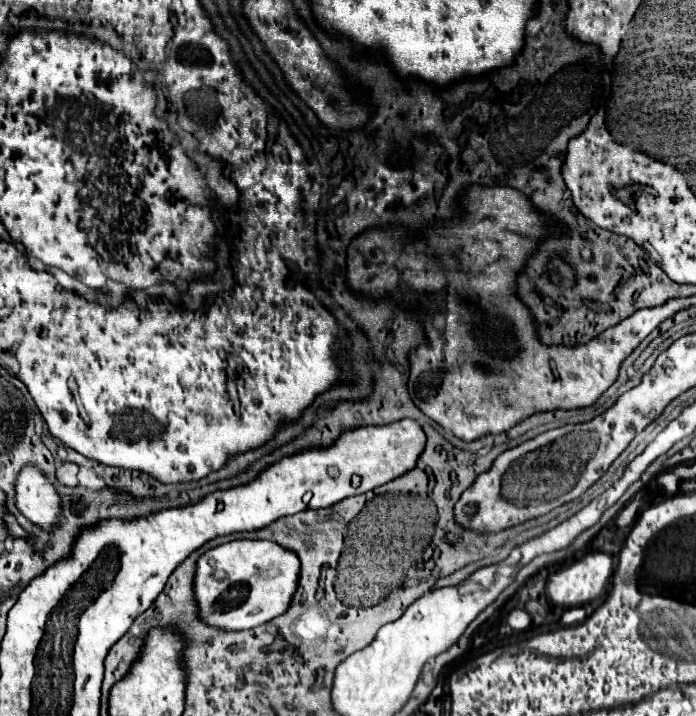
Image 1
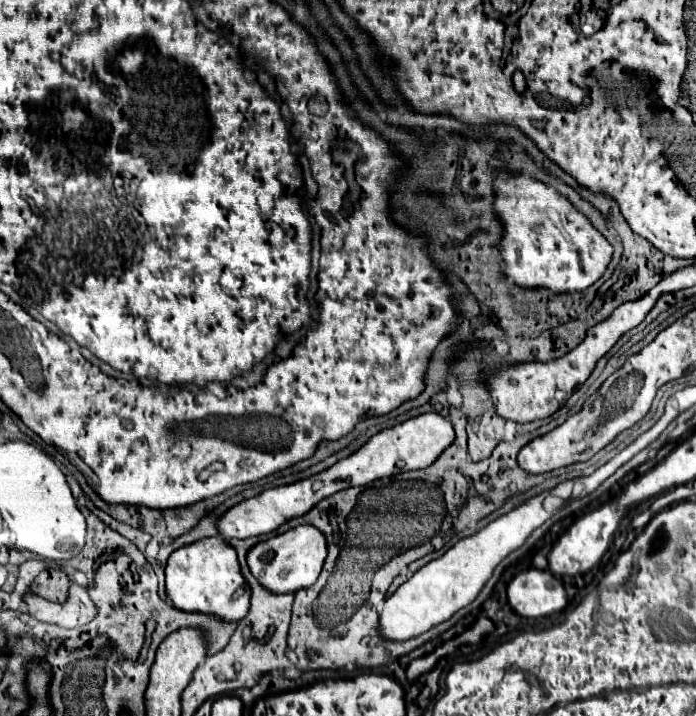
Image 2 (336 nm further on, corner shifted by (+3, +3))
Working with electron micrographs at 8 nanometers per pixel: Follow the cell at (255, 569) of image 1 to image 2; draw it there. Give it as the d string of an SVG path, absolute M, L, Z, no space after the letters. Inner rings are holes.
M299 525L295 529L289 529L277 537L271 537L267 541L259 541L247 551L247 565L253 573L253 577L273 595L285 595L295 593L299 589L311 587L323 567L323 561L327 557L327 543L321 531L309 525Z

